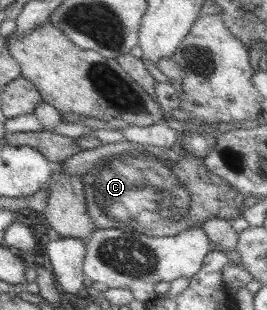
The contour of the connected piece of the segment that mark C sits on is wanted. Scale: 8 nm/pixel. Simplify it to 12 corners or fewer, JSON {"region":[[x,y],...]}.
{"region":[[105,157],[80,179],[96,229],[171,237],[244,197],[202,157]]}

